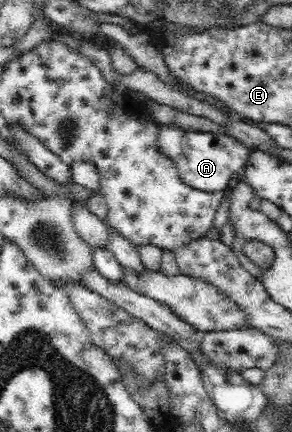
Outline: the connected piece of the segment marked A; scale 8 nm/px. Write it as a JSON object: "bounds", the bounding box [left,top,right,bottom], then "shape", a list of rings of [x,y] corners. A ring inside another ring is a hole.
{"bounds":[157,125,251,192],"shape":[[[158,125],[157,146],[159,150],[166,154],[177,167],[180,179],[187,185],[197,190],[205,190],[207,192],[223,191],[229,186],[229,180],[235,172],[239,172],[243,166],[246,166],[250,157],[251,148],[245,146],[238,138],[228,135],[226,132],[205,132],[185,130],[173,125]]]}

